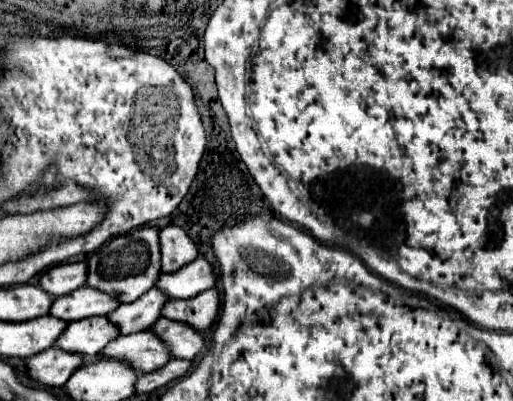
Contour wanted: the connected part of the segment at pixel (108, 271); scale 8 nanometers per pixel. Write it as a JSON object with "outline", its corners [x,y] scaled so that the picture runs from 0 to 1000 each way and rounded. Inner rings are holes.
{"outline":[[[277,566],[257,581],[222,591],[191,626],[172,641],[172,711],[195,726],[214,731],[238,756],[265,751],[288,721],[304,711],[304,691],[312,691],[312,571],[308,566]]]}

